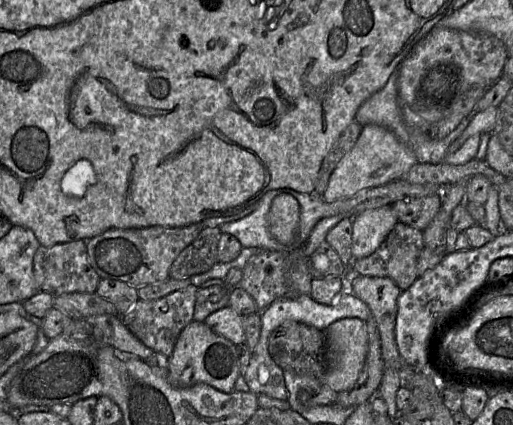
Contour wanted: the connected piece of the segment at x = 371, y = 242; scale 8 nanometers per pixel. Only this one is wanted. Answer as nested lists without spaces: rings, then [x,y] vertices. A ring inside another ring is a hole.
[[[392,205],[366,210],[352,220],[351,251],[356,259],[374,253],[398,223]]]

